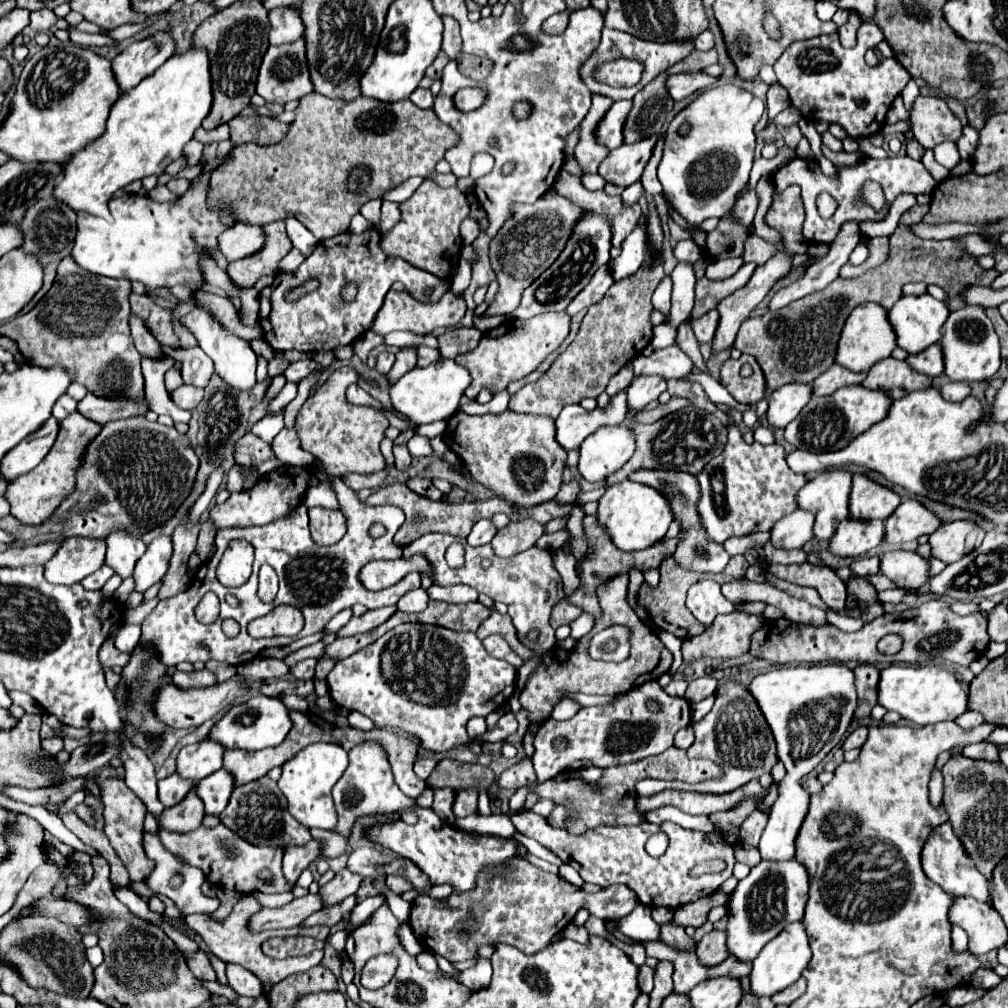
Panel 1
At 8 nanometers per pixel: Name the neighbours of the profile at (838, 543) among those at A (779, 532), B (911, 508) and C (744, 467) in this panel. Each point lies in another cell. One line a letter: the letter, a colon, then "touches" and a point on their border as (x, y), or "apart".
A: apart
B: touches (883, 531)
C: apart

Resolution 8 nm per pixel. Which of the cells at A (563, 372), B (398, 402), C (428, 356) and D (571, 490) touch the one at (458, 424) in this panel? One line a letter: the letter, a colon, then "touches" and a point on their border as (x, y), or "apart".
A: touches (530, 414)
B: touches (451, 416)
C: apart
D: touches (557, 491)

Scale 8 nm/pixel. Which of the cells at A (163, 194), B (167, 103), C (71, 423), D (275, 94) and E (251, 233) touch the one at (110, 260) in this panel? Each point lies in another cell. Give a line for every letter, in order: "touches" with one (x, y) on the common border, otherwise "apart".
A: touches (162, 202)
B: touches (99, 216)
C: apart
D: apart
E: touches (220, 233)

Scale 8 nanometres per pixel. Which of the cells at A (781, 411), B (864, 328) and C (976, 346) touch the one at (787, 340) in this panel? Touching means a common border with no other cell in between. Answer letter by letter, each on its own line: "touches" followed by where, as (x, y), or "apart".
A: touches (787, 384)
B: touches (848, 317)
C: touches (957, 308)

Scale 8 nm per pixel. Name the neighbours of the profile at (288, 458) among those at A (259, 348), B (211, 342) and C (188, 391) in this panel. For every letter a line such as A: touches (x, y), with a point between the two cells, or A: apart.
A: apart
B: apart
C: apart

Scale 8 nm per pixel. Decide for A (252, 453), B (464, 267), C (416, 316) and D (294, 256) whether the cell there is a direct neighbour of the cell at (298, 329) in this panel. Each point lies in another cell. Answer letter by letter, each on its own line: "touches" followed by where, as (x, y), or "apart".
A: apart
B: touches (451, 284)
C: touches (425, 301)
D: touches (294, 269)

